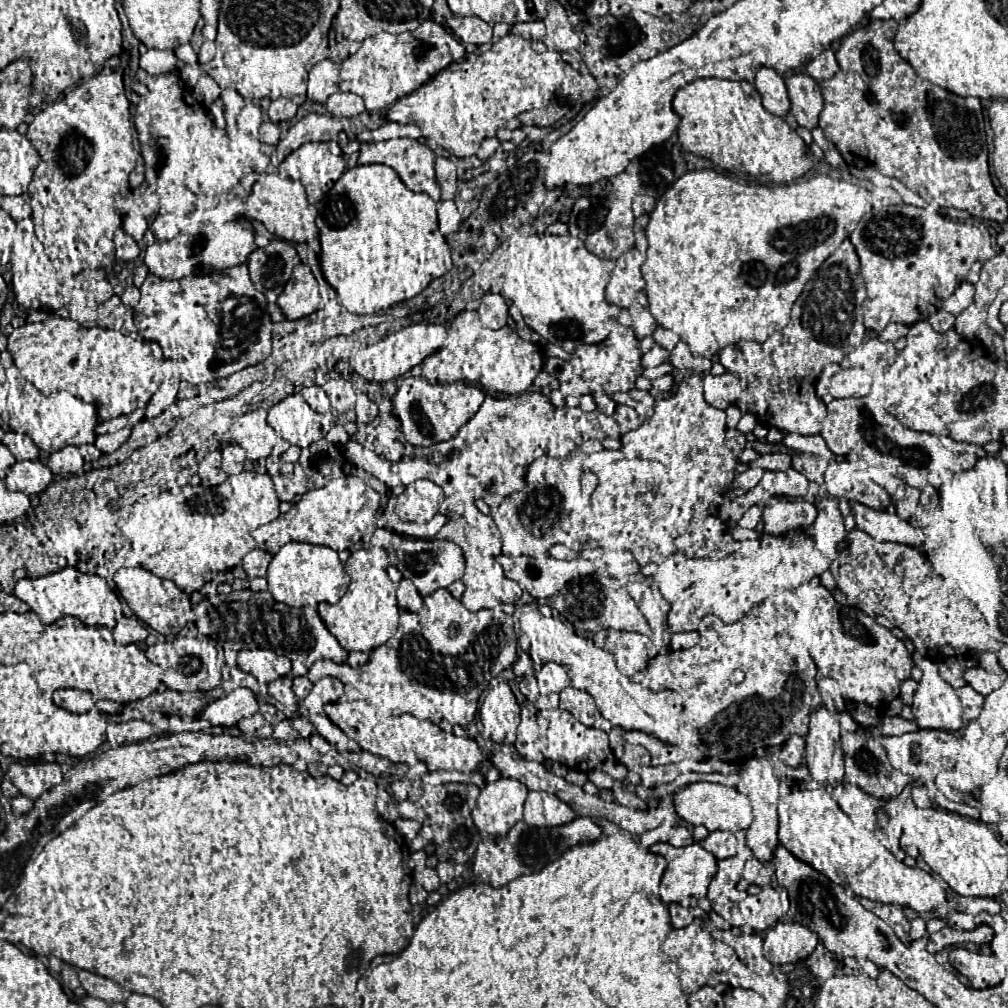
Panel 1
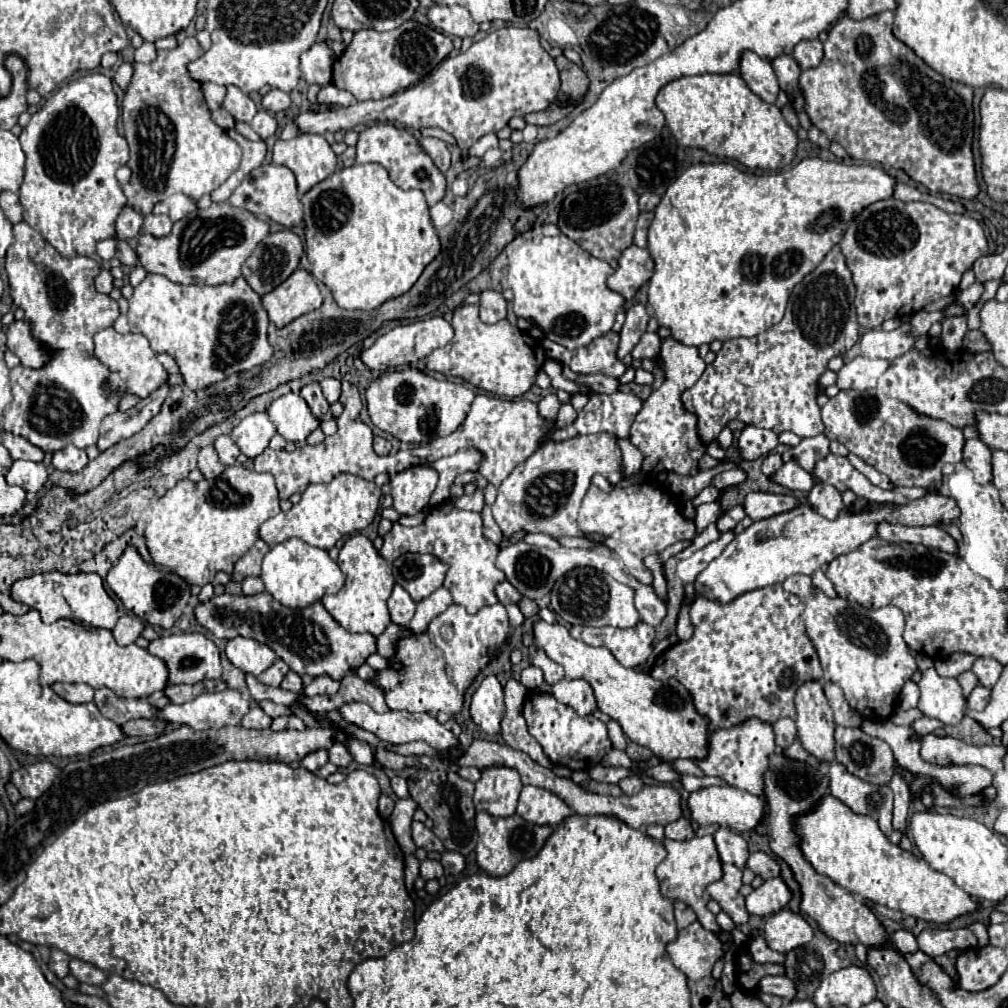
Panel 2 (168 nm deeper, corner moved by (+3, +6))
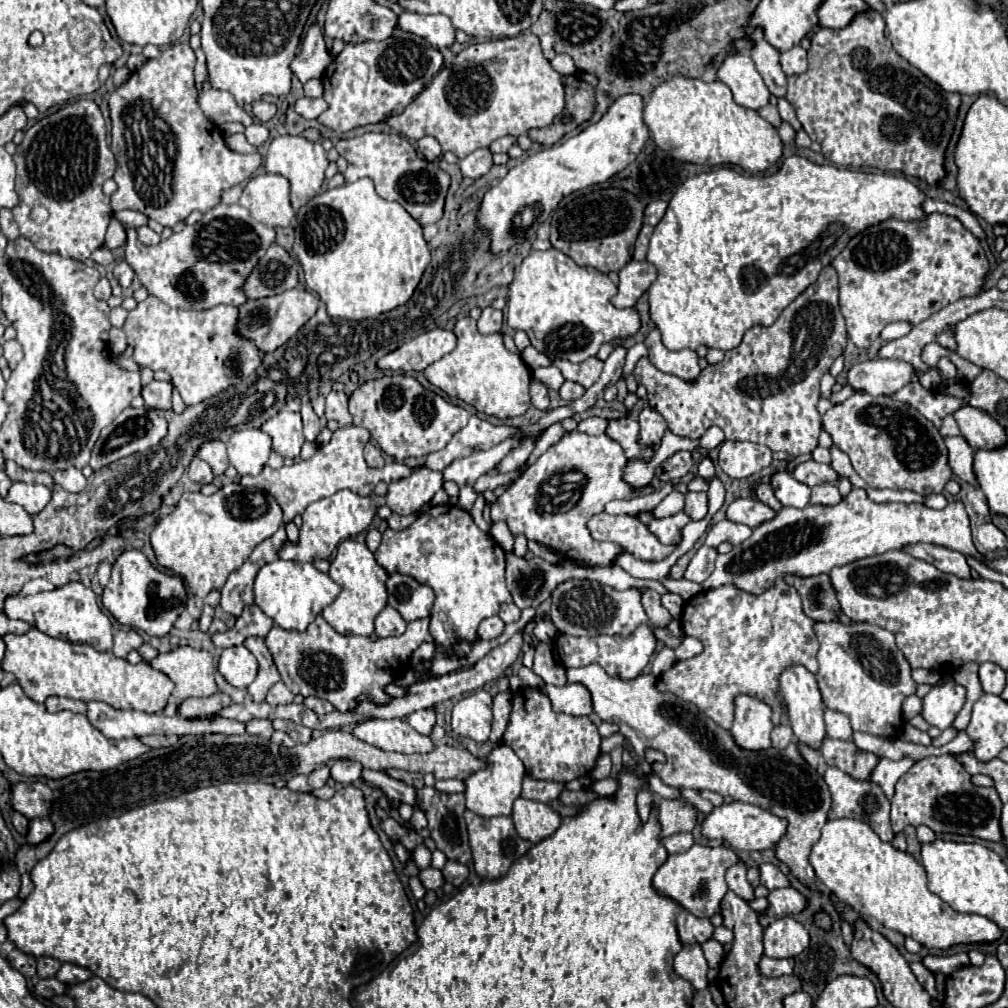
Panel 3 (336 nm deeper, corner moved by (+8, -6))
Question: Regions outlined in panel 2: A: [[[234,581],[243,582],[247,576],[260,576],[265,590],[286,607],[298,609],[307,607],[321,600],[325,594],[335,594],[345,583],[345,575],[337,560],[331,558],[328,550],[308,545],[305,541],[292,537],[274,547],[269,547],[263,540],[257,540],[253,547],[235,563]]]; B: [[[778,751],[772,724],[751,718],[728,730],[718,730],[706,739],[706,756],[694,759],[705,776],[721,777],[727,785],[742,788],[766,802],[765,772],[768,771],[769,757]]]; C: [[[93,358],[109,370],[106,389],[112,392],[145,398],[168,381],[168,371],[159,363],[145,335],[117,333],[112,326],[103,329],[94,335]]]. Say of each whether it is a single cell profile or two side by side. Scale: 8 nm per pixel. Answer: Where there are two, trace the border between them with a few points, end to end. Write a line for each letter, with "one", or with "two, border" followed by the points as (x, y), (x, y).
A: two, border (270, 547), (261, 560), (260, 575)
B: one
C: one

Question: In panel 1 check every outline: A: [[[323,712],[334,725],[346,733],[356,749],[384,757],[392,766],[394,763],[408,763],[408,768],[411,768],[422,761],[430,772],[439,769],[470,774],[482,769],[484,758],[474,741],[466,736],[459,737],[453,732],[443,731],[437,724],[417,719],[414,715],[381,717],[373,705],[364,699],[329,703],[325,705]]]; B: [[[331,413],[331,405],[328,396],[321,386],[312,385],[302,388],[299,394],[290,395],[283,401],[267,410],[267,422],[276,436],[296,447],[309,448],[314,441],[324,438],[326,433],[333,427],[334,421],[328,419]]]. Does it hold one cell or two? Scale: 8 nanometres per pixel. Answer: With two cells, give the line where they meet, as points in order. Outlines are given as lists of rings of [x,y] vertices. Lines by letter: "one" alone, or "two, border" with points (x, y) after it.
A: one
B: two, border (299, 393), (309, 406), (318, 412), (327, 414)

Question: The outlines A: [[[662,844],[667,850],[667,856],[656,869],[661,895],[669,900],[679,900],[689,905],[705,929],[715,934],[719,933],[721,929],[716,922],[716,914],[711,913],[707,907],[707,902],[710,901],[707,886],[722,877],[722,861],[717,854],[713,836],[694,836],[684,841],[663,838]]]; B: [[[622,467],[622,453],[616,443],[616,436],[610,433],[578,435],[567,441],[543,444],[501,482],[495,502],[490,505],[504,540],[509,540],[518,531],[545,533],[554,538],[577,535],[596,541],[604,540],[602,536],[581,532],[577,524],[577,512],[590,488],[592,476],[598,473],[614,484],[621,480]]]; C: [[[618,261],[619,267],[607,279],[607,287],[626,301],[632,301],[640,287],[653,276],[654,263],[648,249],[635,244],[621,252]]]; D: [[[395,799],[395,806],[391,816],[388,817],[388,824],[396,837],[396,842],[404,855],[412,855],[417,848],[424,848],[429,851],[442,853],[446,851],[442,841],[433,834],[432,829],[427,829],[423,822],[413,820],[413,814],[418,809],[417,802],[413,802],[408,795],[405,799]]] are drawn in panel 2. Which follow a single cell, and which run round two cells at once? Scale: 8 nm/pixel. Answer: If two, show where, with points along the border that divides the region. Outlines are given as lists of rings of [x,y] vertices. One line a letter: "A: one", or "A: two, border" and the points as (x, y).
A: one
B: one
C: one
D: two, border (413, 820), (410, 824), (410, 835), (412, 841), (418, 847)

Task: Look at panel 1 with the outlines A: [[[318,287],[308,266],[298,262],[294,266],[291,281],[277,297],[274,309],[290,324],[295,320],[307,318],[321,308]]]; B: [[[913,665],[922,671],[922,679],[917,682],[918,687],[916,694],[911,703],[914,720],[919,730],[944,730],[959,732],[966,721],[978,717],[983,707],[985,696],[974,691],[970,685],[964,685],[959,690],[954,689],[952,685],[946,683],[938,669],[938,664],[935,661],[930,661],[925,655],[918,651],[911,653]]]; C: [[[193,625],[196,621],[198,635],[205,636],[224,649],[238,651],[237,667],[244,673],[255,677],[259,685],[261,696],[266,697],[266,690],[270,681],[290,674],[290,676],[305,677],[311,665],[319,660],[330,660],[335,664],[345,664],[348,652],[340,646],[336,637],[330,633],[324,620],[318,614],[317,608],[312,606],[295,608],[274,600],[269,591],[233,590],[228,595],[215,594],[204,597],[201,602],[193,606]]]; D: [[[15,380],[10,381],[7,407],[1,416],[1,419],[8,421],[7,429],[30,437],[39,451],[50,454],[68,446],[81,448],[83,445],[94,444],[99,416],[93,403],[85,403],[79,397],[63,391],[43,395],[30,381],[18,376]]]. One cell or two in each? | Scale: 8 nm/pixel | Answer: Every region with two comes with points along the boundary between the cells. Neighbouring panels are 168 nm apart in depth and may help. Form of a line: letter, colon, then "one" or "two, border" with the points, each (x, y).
A: one
B: two, border (959, 690), (960, 704), (966, 720)
C: two, border (239, 652), (246, 648), (259, 647), (282, 653), (289, 662), (289, 673)
D: one

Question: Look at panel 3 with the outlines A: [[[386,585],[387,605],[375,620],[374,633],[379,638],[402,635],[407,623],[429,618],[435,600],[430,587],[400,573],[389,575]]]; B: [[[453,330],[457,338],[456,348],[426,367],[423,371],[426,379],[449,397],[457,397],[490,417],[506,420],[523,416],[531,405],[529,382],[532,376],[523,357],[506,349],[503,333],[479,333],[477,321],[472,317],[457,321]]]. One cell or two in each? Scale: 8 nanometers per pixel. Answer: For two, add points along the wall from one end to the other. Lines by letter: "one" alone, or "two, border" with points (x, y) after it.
A: two, border (387, 604), (399, 614), (406, 624)
B: one

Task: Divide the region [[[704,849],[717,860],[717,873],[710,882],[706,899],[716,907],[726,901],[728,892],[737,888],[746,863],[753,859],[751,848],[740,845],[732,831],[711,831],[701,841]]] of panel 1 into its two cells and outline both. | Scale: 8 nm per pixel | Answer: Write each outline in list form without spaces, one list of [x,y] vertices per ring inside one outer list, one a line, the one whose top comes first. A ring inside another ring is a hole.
[[[711,831],[708,836],[701,841],[704,849],[708,853],[712,853],[716,860],[728,859],[742,848],[740,841],[738,841],[738,835],[732,833],[732,831]]]
[[[741,848],[736,855],[728,859],[717,860],[717,873],[710,882],[706,899],[716,907],[726,901],[728,892],[737,888],[743,876],[746,863],[753,859],[751,848]]]

